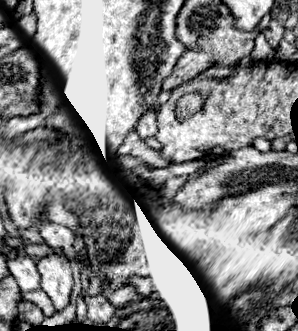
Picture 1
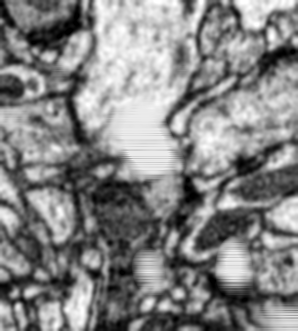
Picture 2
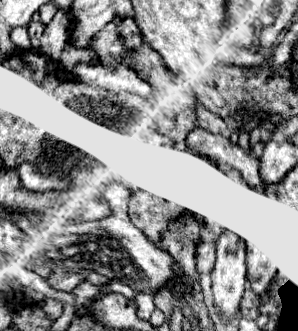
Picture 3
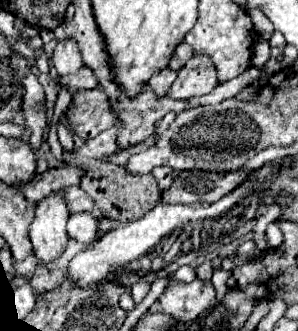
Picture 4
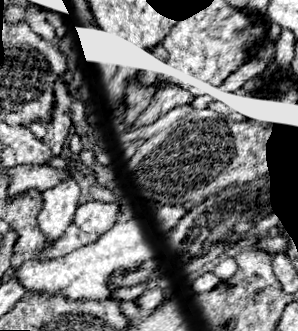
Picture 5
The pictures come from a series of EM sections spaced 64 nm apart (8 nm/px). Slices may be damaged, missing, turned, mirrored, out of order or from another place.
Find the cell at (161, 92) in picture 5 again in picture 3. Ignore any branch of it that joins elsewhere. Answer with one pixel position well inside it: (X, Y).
(106, 44)

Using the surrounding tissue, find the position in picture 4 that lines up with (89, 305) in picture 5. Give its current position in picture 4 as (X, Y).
(93, 299)

